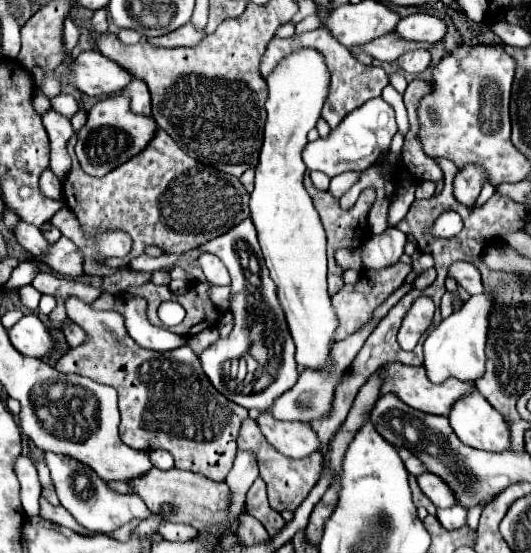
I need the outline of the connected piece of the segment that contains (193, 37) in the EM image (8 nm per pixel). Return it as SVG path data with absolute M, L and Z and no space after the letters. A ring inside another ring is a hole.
M190 22L184 24L182 28L174 30L174 32L168 32L164 36L158 36L158 38L146 38L146 42L154 44L154 46L164 46L164 48L174 48L174 46L196 46L202 38L204 38L204 30L198 32Z

